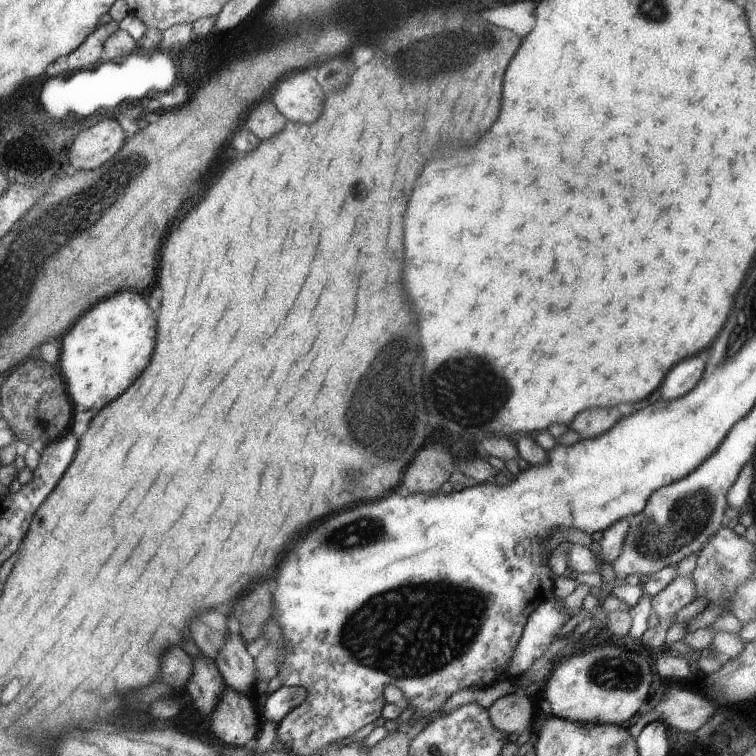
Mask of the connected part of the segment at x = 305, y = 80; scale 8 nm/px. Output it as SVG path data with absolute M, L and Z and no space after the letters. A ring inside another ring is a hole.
M316 70L288 74L272 92L270 100L290 122L314 124L324 106L324 92L314 78Z

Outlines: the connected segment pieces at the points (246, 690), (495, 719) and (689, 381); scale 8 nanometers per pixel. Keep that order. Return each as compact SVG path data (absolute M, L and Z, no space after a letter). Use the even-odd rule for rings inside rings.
M230 634L228 642L216 654L215 664L225 687L240 694L254 696L256 686L256 666L244 640L238 634Z
M518 692L496 700L487 712L492 725L508 735L530 729L534 718L536 700Z
M712 350L700 352L700 356L692 356L676 364L676 368L668 372L668 378L664 380L664 388L660 388L662 398L666 401L674 401L691 392L702 379L706 362L710 356L712 356Z

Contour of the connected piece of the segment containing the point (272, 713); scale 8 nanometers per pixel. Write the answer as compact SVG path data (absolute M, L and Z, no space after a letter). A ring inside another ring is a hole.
M281 686L276 692L272 692L264 702L261 722L274 722L280 724L282 720L295 708L300 706L307 698L307 689L302 686L288 688Z

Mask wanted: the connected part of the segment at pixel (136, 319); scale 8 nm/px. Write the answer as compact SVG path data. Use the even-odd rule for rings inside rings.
M118 292L116 296L96 304L96 308L78 320L72 332L62 340L60 372L76 407L98 412L126 392L150 364L154 346L156 316L140 294Z

